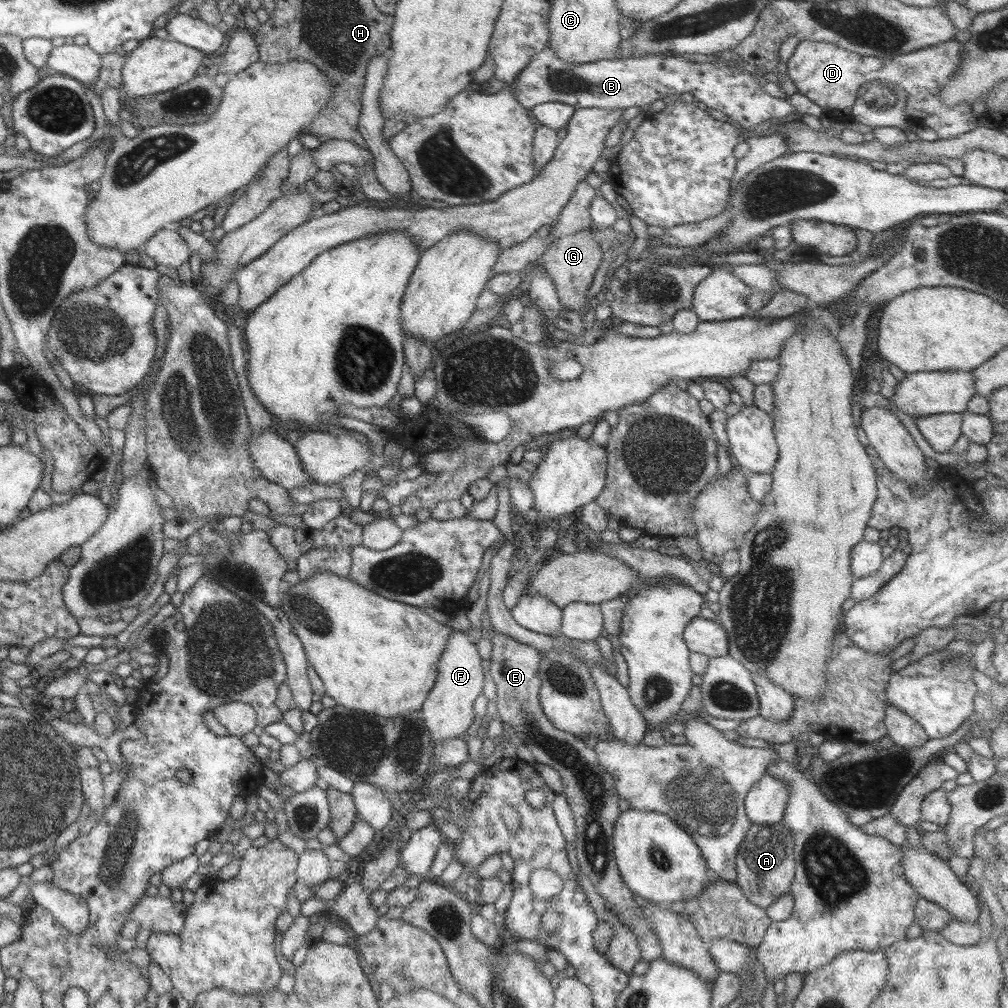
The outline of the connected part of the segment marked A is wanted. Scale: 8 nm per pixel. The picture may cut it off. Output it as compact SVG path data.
M781 822L769 825L750 823L735 857L736 875L733 880L743 896L759 908L767 908L777 897L787 893L794 877L793 840L789 829Z

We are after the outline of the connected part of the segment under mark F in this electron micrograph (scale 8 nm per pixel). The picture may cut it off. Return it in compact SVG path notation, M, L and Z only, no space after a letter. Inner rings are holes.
M459 629L450 632L445 647L437 659L437 676L419 709L421 720L429 733L429 746L437 741L459 737L473 722L473 701L483 688L482 658L477 654L476 644Z

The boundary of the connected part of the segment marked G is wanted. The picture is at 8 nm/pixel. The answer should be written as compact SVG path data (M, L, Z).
M587 227L575 234L557 237L555 241L551 241L549 247L545 247L545 251L541 253L541 257L537 257L534 265L545 269L547 277L553 283L556 298L565 309L584 311L586 304L589 304L585 300L585 294L601 262L602 253L601 246L595 243L591 229Z

